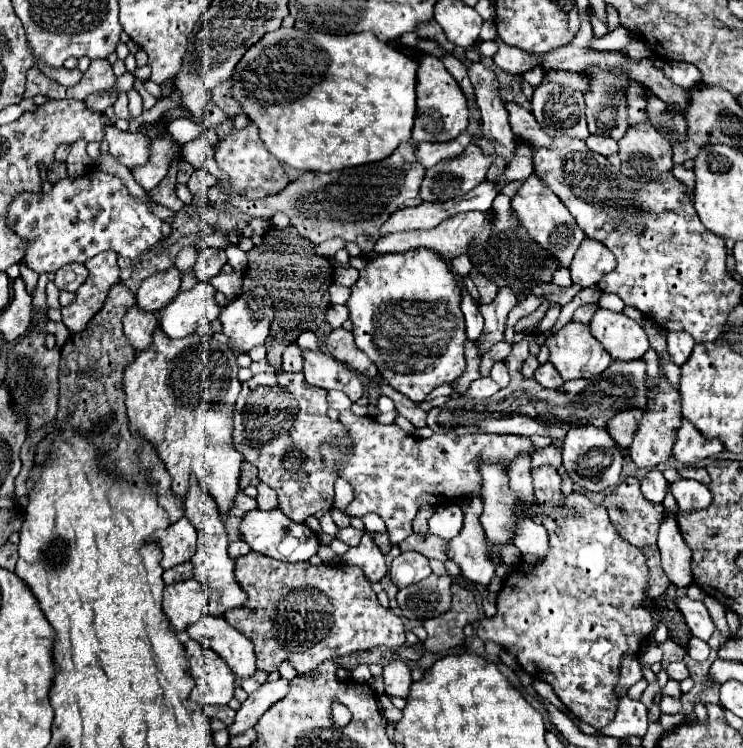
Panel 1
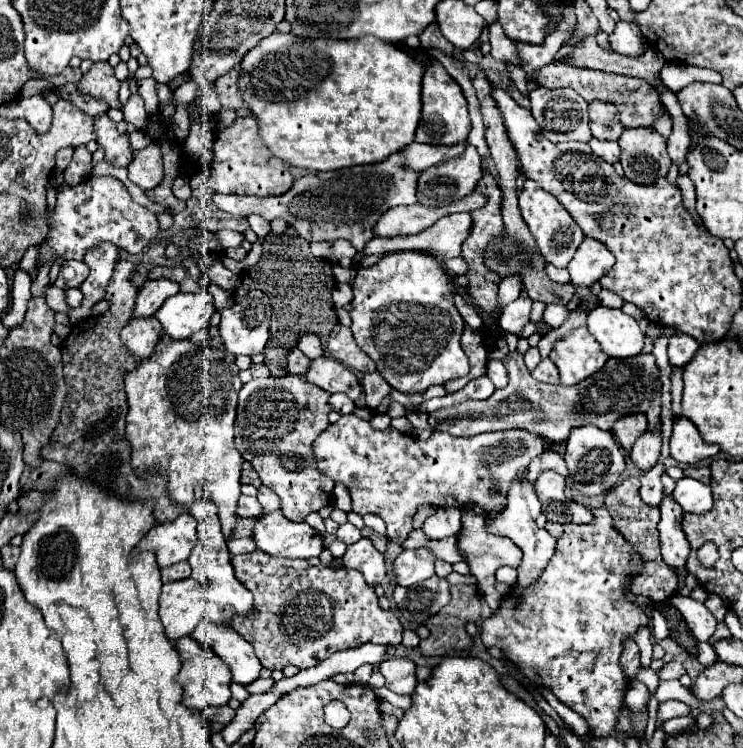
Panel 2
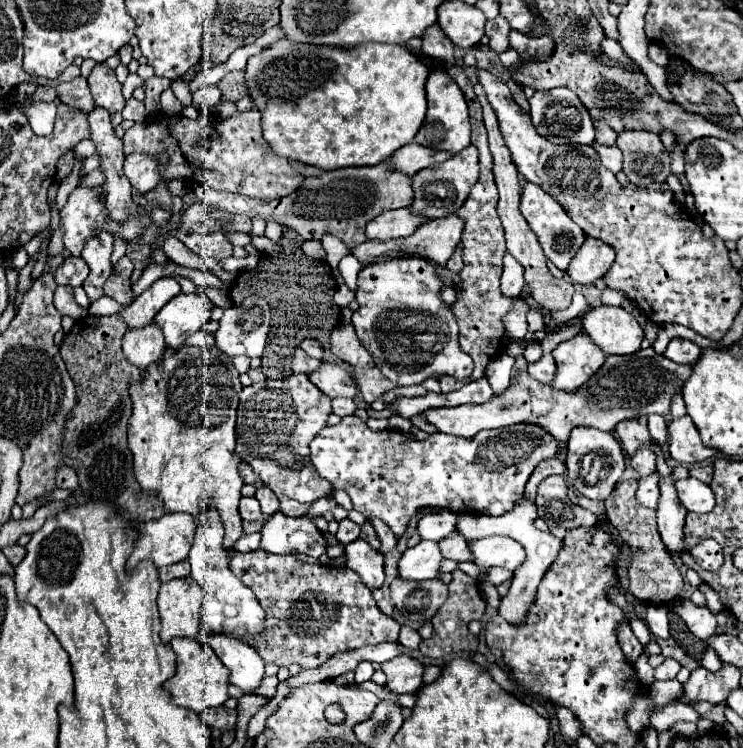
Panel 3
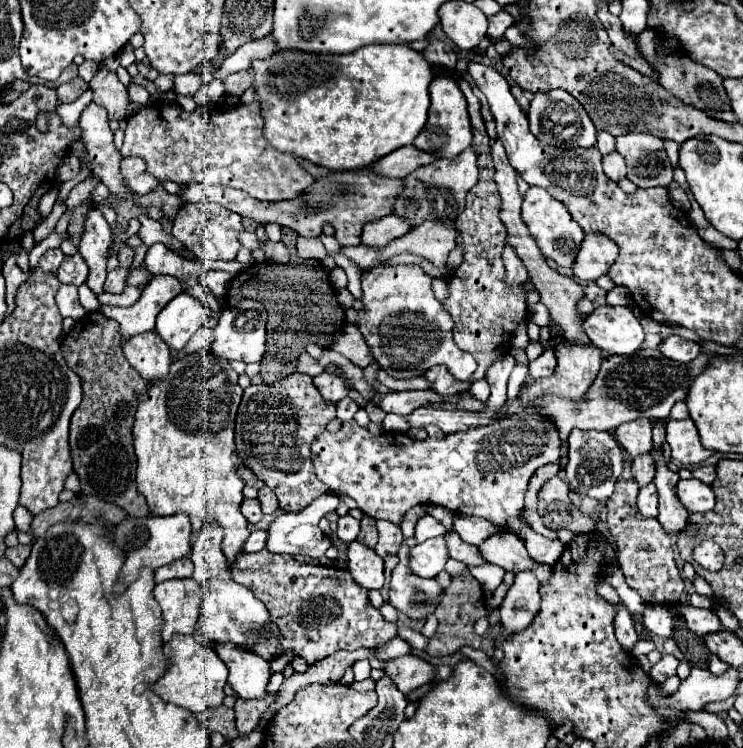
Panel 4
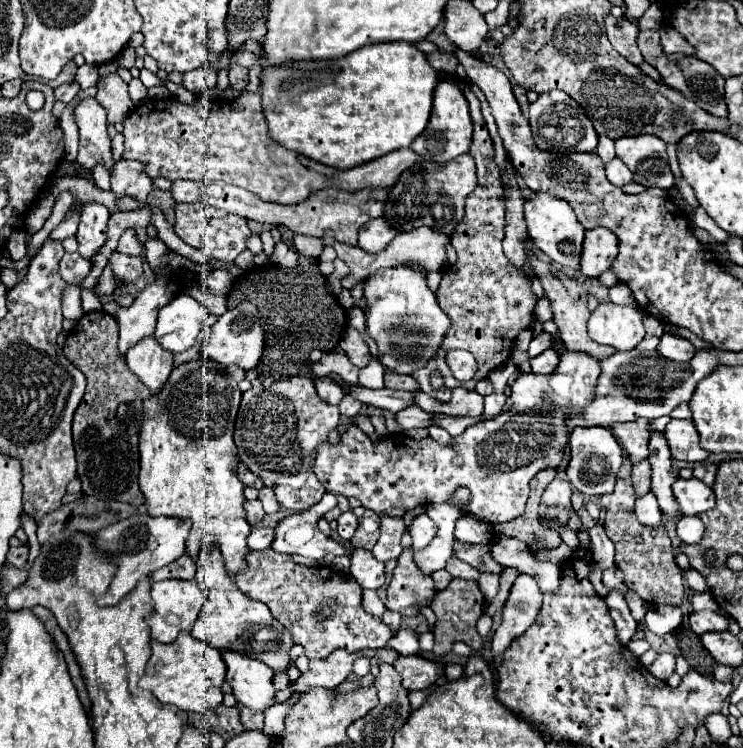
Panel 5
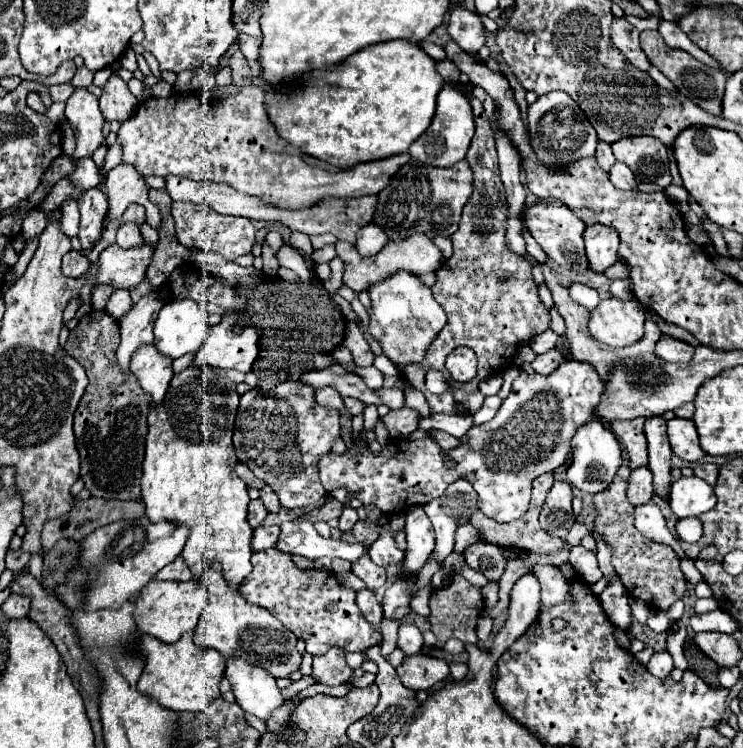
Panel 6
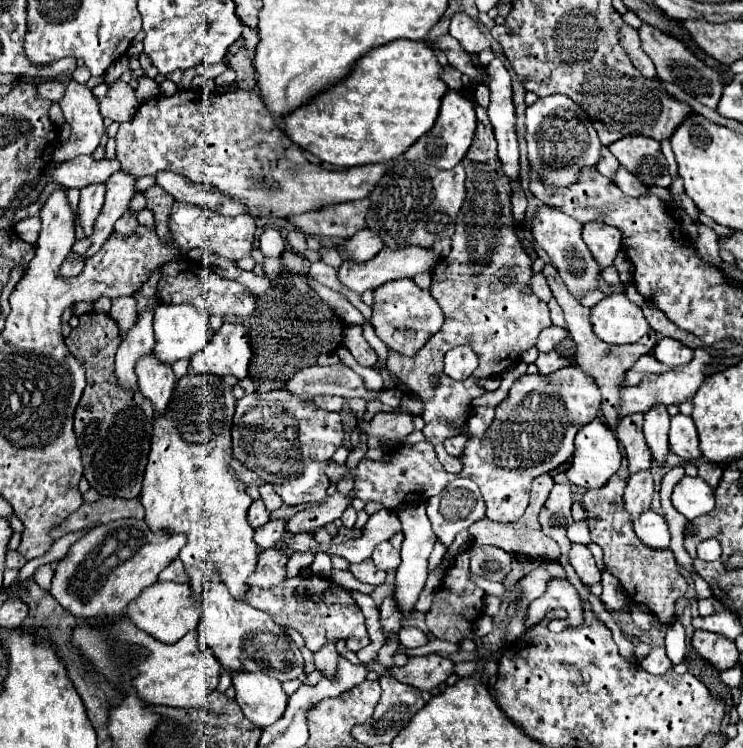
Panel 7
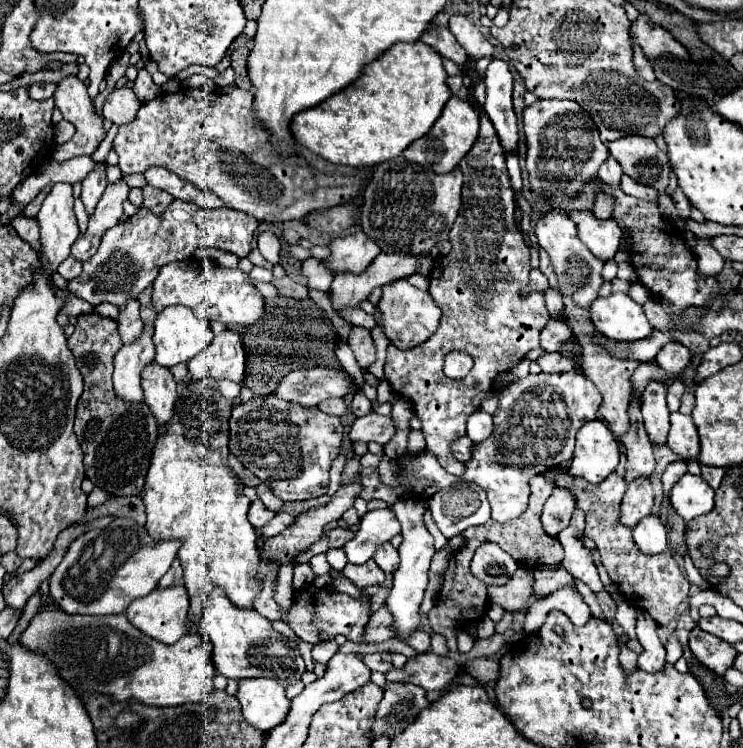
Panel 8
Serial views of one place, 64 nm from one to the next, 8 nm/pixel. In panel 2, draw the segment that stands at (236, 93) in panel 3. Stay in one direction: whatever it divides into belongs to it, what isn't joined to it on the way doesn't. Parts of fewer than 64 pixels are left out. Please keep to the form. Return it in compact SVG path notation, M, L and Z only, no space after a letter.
M230 70L230 74L224 74L214 86L218 90L218 98L224 108L238 110L244 106L242 94L238 94L238 72L236 70Z

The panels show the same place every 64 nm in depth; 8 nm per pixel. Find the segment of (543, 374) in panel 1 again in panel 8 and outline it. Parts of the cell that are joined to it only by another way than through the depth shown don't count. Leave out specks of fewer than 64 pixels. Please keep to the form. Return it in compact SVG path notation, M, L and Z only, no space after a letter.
M550 352L550 354L544 354L542 358L538 358L536 360L538 364L540 364L540 368L542 368L542 372L546 372L546 374L554 374L554 372L570 372L570 370L576 370L576 366L574 366L574 362L572 360L568 360L568 358L564 358L560 352Z

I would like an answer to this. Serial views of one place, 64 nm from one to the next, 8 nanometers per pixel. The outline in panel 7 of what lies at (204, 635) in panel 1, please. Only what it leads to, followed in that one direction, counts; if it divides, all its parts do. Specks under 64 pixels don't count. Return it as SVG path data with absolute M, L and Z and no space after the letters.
M238 672L232 674L232 684L236 688L236 702L252 724L266 728L282 718L288 696L276 678L260 672Z

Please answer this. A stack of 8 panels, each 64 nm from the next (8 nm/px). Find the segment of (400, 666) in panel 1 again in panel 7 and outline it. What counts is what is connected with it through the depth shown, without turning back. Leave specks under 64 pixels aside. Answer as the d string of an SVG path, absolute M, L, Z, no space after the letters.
M440 654L412 656L400 670L404 676L398 682L410 684L418 690L434 690L444 684L450 674L454 674L454 662Z

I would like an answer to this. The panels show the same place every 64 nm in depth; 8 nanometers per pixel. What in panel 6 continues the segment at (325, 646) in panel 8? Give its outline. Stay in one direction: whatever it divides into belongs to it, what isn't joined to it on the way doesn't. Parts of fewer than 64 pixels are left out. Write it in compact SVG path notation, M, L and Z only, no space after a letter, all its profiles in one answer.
M330 648L322 656L314 656L314 670L312 676L326 686L338 686L344 684L344 680L350 678L352 668L346 664L340 648Z

